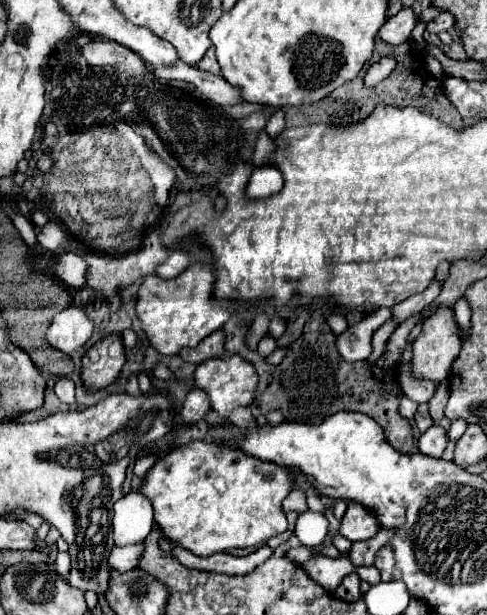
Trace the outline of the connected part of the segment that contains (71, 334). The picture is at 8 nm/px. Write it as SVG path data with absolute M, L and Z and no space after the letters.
M72 305L52 319L52 325L46 331L46 339L52 347L64 353L72 353L92 337L92 331L94 321L88 317L88 313L82 307Z

